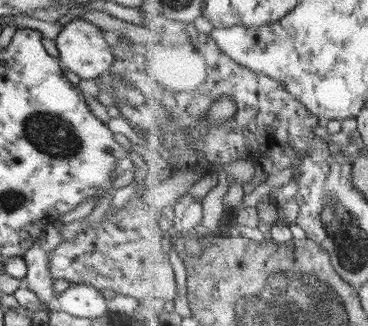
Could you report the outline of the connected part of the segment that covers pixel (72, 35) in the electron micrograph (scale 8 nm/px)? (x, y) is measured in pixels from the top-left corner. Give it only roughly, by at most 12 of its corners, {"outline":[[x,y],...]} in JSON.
{"outline":[[68,19],[54,40],[59,64],[81,80],[106,74],[101,30]]}

